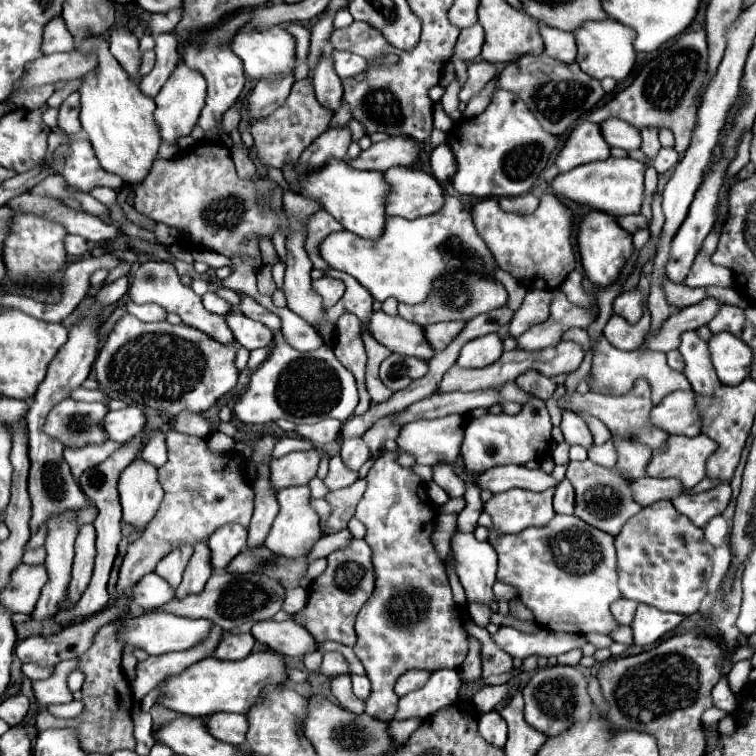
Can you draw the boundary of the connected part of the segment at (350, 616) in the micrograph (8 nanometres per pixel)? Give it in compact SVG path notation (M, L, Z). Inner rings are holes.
M353 538L349 546L331 552L327 556L327 562L329 562L327 570L317 580L313 580L311 586L307 588L309 600L301 614L305 616L307 630L313 634L317 642L335 640L345 646L355 646L357 642L357 634L353 628L355 618L363 602L371 596L373 586L375 586L373 584L375 576L373 576L373 566L371 566L371 548L367 546L365 540Z

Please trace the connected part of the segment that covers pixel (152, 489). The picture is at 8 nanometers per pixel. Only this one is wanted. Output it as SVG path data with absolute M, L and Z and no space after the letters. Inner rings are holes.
M141 458L133 460L121 474L119 496L123 506L123 522L143 534L163 498L161 484L157 482L157 468Z

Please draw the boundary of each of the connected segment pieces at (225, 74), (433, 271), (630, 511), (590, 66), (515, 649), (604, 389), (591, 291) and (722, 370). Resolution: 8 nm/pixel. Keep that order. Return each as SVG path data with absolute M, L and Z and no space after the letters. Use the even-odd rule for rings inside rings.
M241 10L235 12L233 16L223 18L217 26L215 26L215 34L207 34L201 32L193 38L189 38L189 42L183 48L183 62L195 70L199 70L203 74L203 78L207 80L207 98L205 98L205 108L201 110L199 116L199 126L203 128L207 138L215 138L215 124L217 120L235 104L235 100L239 98L243 84L245 84L245 74L243 74L243 64L239 62L239 58L231 52L231 38L241 30L243 24L247 24L251 20L251 10Z
M441 144L431 152L431 170L443 186L443 210L417 220L389 216L379 240L367 240L347 230L339 230L331 232L319 244L319 254L331 268L357 278L357 282L365 286L379 302L393 296L399 302L419 304L427 298L431 280L443 274L443 270L447 268L465 268L471 272L487 270L487 274L491 274L493 270L493 256L487 250L485 242L479 238L471 220L471 212L463 210L459 198L447 190L451 174L455 174L455 158L447 144Z
M615 436L615 446L617 446L619 460L613 468L597 466L591 460L569 462L569 466L567 466L567 478L571 480L575 494L577 494L575 516L579 516L583 522L587 522L611 536L617 536L619 530L623 528L623 524L631 516L639 514L639 510L643 510L643 506L639 506L639 502L635 502L635 498L631 494L631 482L635 478L647 476L647 464L651 460L651 450L643 444Z
M605 18L599 22L583 22L583 26L579 26L579 30L575 30L573 34L577 40L577 64L585 74L591 74L597 80L603 80L605 76L613 80L623 80L631 72L635 64L635 30L623 26L621 22Z
M501 628L493 636L495 644L503 648L513 658L527 658L531 654L537 656L559 656L573 648L583 648L587 638L581 634L561 634L547 628L541 628L537 634L523 634L515 628Z
M603 336L599 338L595 352L593 352L593 384L591 390L601 392L601 394L611 394L611 396L619 396L625 394L633 388L633 382L637 378L647 378L649 386L651 386L651 398L653 404L659 404L667 394L675 392L675 390L689 390L689 382L681 372L675 372L667 366L665 354L663 352L653 352L653 350L641 350L641 352L621 352L615 346L611 346Z
M583 278L583 290L591 296L591 306L589 308L579 308L575 304L571 304L567 300L565 294L555 294L555 290L551 290L553 300L551 300L551 314L543 324L533 326L531 330L527 330L523 336L517 338L519 348L523 350L541 350L545 346L553 346L555 342L561 340L563 332L569 330L571 326L579 326L579 328L587 328L599 314L597 308L597 298L599 298L599 290L605 290L597 284L591 284L589 278Z
M729 332L715 334L709 342L709 350L717 376L723 384L737 386L749 376L753 364L753 352L741 338Z

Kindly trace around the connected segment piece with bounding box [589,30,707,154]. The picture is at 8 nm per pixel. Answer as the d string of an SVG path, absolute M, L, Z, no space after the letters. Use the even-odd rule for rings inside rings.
M705 30L697 32L683 32L663 46L659 46L657 56L641 68L637 78L621 90L609 104L597 108L589 120L591 122L605 122L607 118L621 118L635 128L655 126L655 128L669 128L675 136L675 150L683 154L691 142L691 134L697 122L697 110L693 98L705 78L707 68L707 42Z

